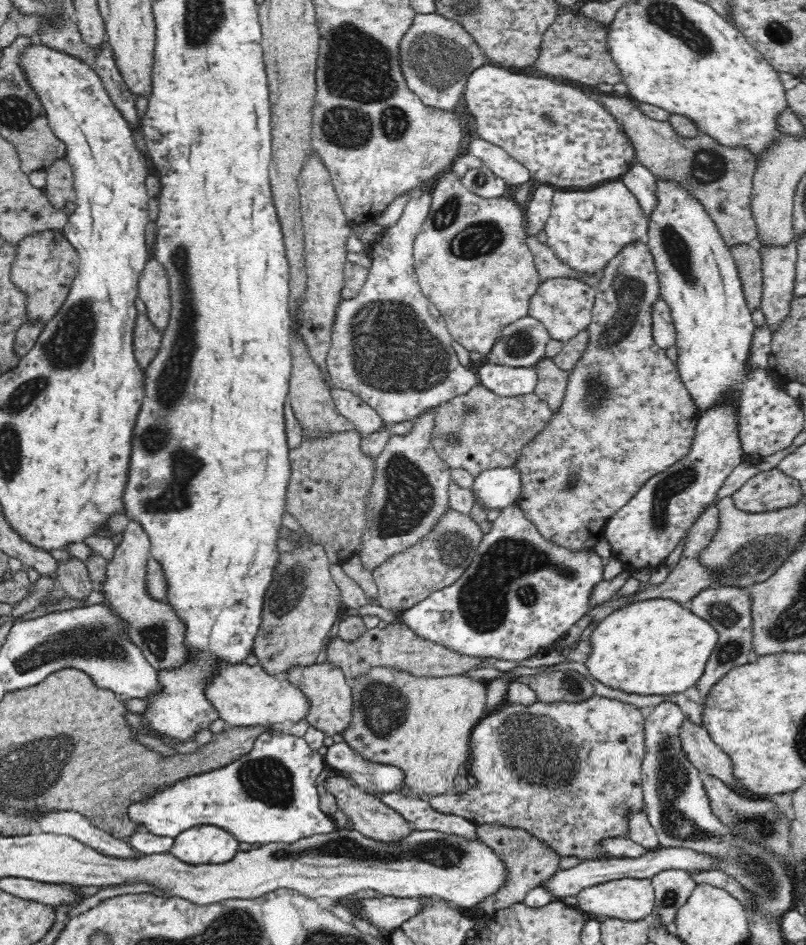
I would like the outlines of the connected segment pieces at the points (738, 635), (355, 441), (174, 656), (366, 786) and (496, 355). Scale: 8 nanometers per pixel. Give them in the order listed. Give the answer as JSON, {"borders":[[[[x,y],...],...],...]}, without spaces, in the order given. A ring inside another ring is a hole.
{"borders":[[[[718,586],[708,588],[702,591],[696,598],[692,598],[686,605],[690,611],[702,618],[706,618],[708,622],[716,626],[718,634],[720,634],[720,646],[714,650],[714,654],[710,656],[710,662],[706,666],[706,672],[700,680],[700,688],[703,700],[708,694],[708,690],[734,666],[746,664],[750,662],[750,652],[754,647],[753,643],[753,624],[752,624],[752,595],[750,595],[750,587],[729,587]]],[[[328,431],[324,436],[312,440],[305,439],[301,446],[290,449],[289,460],[292,464],[292,476],[287,493],[286,510],[300,524],[312,543],[319,544],[332,564],[342,564],[358,556],[361,532],[366,526],[365,502],[373,477],[374,460],[360,451],[363,435],[358,431]]],[[[129,519],[127,527],[123,530],[123,539],[116,548],[115,557],[108,562],[106,582],[100,590],[107,592],[106,601],[124,621],[128,623],[128,631],[134,639],[134,643],[140,646],[144,657],[150,665],[158,669],[171,669],[185,661],[185,626],[179,621],[177,614],[164,601],[150,598],[145,591],[145,574],[150,558],[150,537],[140,521]]],[[[346,741],[327,748],[324,757],[328,769],[349,777],[353,784],[366,792],[397,792],[403,785],[403,774],[395,766],[368,762]]],[[[531,316],[503,326],[494,346],[481,363],[508,368],[530,368],[545,358],[544,349],[551,336],[538,319]]]]}

